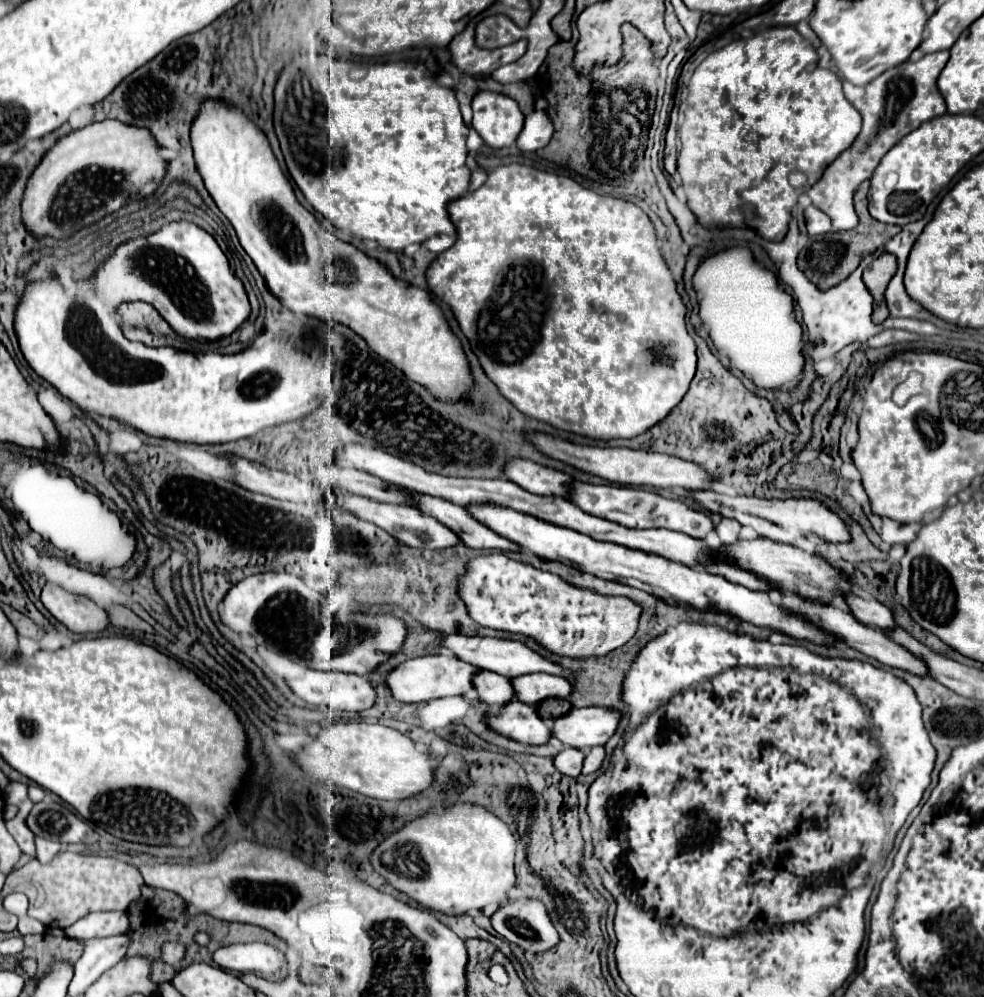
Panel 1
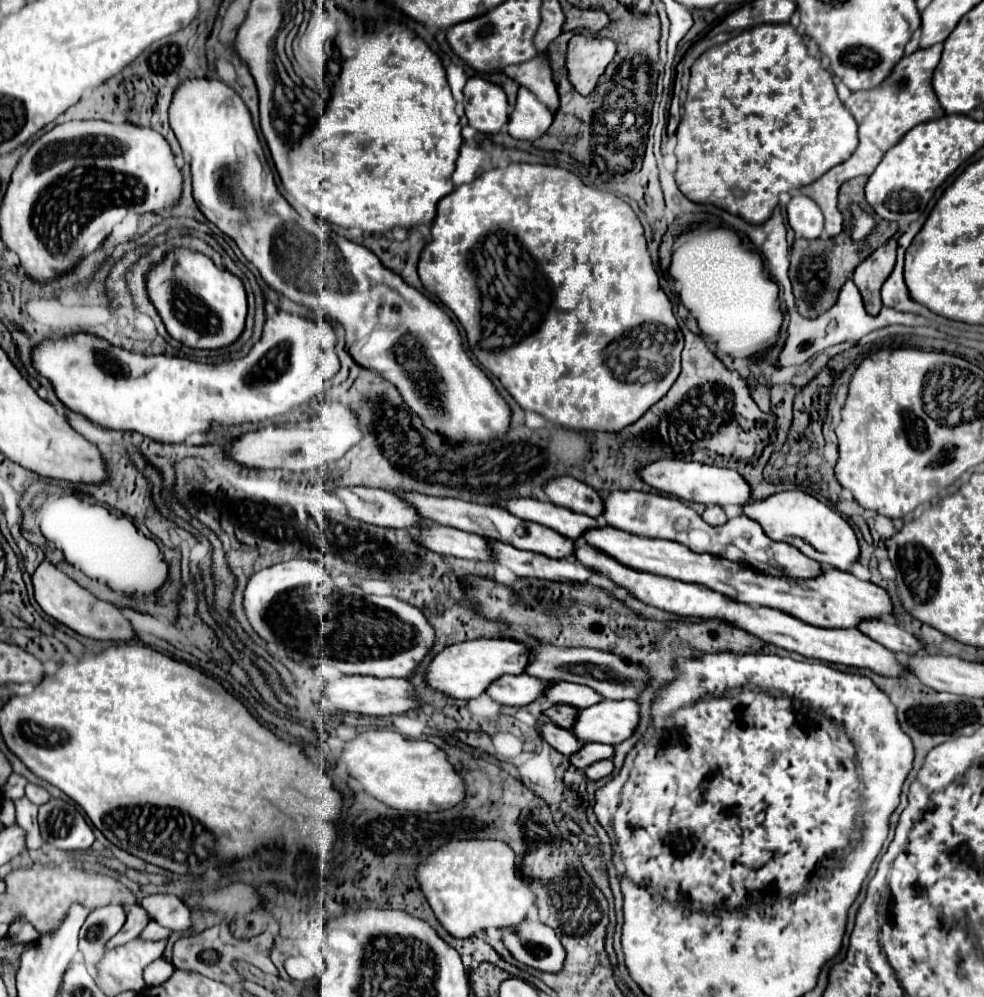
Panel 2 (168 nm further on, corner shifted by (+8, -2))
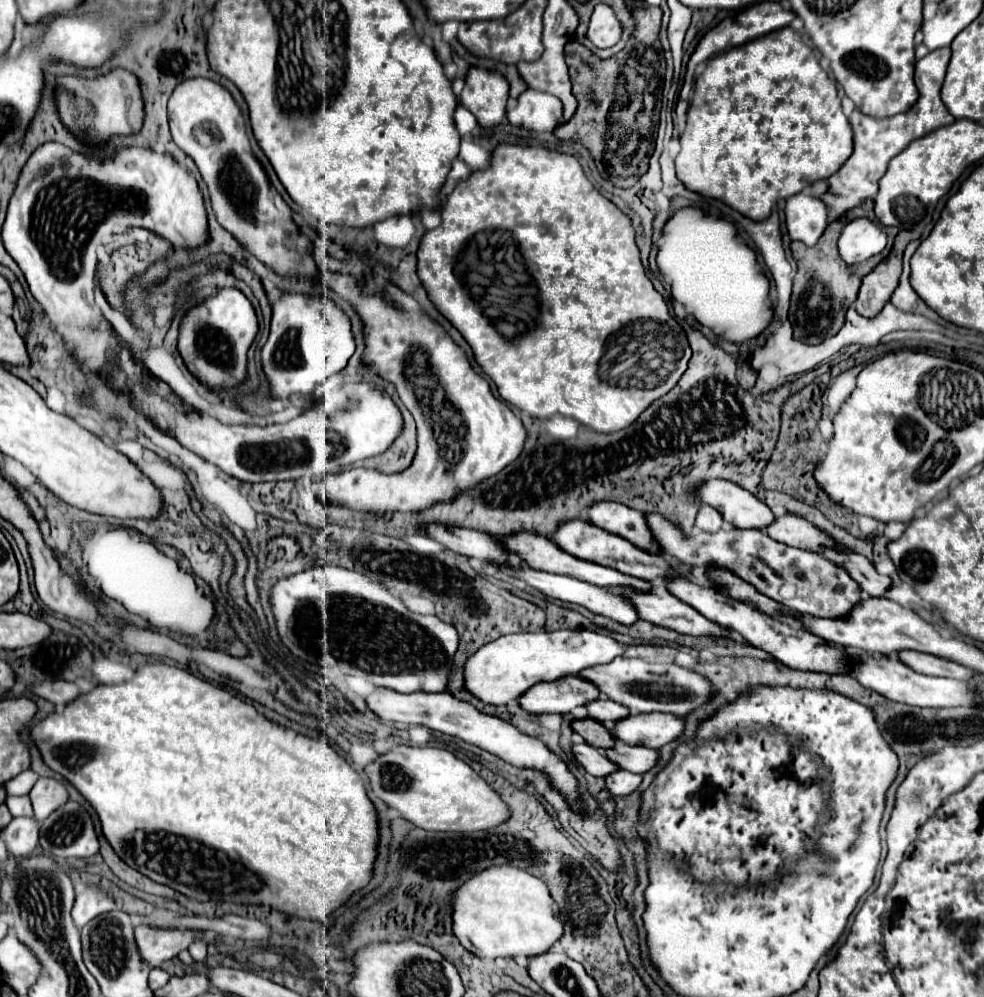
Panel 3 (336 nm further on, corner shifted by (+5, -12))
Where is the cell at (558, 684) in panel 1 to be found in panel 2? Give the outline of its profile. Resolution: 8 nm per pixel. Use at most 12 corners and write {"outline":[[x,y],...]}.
{"outline":[[552,681],[544,699],[586,709],[602,701],[594,689]]}

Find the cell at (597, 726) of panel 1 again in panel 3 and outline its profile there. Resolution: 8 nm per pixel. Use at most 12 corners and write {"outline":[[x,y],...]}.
{"outline":[[669,713],[621,719],[617,741],[659,749],[675,741],[685,719]]}

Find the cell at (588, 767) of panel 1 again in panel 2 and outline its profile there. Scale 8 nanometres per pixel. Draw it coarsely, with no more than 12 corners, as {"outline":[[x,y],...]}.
{"outline":[[602,759],[584,769],[588,779],[596,781],[614,769],[610,759]]}

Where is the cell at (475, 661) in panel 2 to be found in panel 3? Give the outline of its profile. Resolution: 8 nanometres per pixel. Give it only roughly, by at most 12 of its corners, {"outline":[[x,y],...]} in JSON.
{"outline":[[595,631],[503,635],[465,665],[491,705],[623,655]]}

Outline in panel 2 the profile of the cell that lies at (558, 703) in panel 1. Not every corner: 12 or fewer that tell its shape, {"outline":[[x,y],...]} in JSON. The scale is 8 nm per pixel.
{"outline":[[552,705],[544,715],[570,729],[578,717],[572,705]]}

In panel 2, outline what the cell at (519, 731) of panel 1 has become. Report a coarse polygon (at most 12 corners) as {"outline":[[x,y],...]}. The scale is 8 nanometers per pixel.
{"outline":[[554,723],[538,725],[542,741],[562,755],[582,747],[574,735]]}

